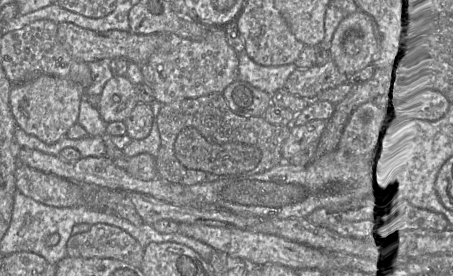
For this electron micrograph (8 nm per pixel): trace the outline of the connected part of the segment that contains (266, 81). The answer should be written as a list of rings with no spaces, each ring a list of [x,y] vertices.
[[[245,51],[238,53],[238,79],[271,95],[285,86],[289,75],[296,69],[296,64],[263,66],[253,61]]]

